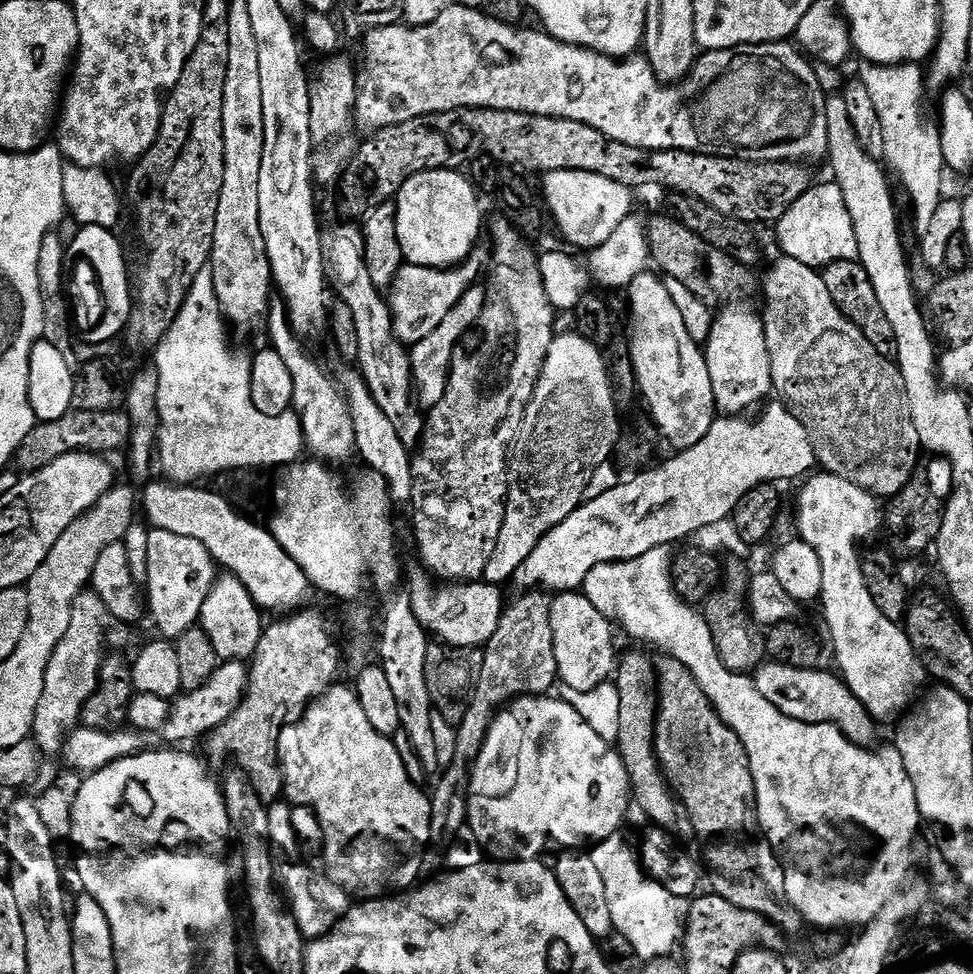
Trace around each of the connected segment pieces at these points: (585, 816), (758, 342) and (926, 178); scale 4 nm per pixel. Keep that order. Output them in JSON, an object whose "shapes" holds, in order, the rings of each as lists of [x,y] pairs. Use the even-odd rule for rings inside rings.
{"shapes":[[[[539,695],[539,696],[523,696],[520,699],[515,699],[511,702],[510,708],[516,712],[524,712],[524,716],[519,716],[516,712],[506,712],[508,710],[501,711],[499,715],[495,717],[492,721],[492,724],[488,728],[488,733],[486,734],[484,745],[481,746],[481,752],[478,754],[476,761],[472,764],[470,768],[470,779],[467,782],[467,799],[468,799],[468,819],[467,825],[473,828],[473,832],[476,838],[478,838],[478,842],[481,843],[482,848],[484,849],[485,853],[493,861],[496,862],[511,862],[513,860],[534,860],[540,857],[543,857],[543,852],[548,852],[551,848],[556,848],[555,850],[576,850],[579,849],[581,846],[588,846],[591,845],[593,842],[599,842],[605,840],[606,838],[610,838],[611,836],[617,835],[621,831],[620,828],[624,824],[624,819],[628,816],[628,804],[630,808],[630,801],[632,800],[632,783],[630,782],[630,778],[626,774],[626,766],[624,765],[624,759],[620,757],[619,752],[616,751],[615,747],[611,743],[608,744],[606,741],[603,740],[601,733],[597,731],[595,727],[591,723],[588,724],[584,721],[584,716],[579,707],[574,705],[570,705],[567,702],[567,699],[560,698],[560,700],[551,700],[551,695]]],[[[732,302],[723,309],[724,312],[715,317],[712,322],[712,329],[708,335],[706,355],[708,357],[708,369],[710,370],[710,382],[714,386],[714,398],[716,407],[724,414],[744,414],[751,404],[759,400],[767,401],[768,395],[773,395],[774,385],[772,383],[772,359],[768,353],[768,343],[764,333],[764,321],[761,313],[747,308],[747,303]]],[[[868,64],[862,83],[874,98],[878,119],[882,121],[882,134],[886,134],[884,160],[887,167],[900,175],[900,180],[912,191],[912,204],[916,207],[917,225],[923,226],[934,218],[942,199],[946,165],[940,133],[928,128],[924,121],[924,96],[926,97],[926,72],[920,64]]]]}

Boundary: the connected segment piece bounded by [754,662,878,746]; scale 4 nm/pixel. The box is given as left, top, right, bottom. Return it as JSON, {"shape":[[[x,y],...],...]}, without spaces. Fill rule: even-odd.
{"shape":[[[765,662],[755,669],[756,689],[782,714],[807,724],[835,724],[861,746],[875,745],[877,721],[835,671],[819,672],[816,668],[795,668],[792,664]]]}

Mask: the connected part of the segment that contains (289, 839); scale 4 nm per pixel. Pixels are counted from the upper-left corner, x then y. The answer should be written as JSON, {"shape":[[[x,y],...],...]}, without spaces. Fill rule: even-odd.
{"shape":[[[276,802],[268,808],[268,838],[270,863],[274,869],[275,879],[280,879],[284,887],[283,899],[287,911],[291,912],[302,930],[305,941],[318,939],[332,929],[347,914],[350,907],[350,894],[342,886],[335,884],[323,871],[315,872],[304,861],[300,853],[300,840],[296,837],[296,824],[292,821],[292,808],[285,802]]]}

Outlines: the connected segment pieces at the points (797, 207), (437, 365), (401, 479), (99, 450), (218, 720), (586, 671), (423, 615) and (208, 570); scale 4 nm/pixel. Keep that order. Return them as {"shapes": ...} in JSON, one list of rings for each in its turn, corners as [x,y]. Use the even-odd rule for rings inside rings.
{"shapes":[[[[834,182],[828,184],[813,183],[786,214],[774,225],[776,240],[780,243],[780,252],[803,264],[831,262],[833,260],[854,260],[858,257],[858,242],[854,238],[854,226],[846,210],[846,198]]],[[[483,287],[469,288],[468,293],[460,299],[460,304],[454,306],[454,310],[450,310],[450,314],[446,314],[446,319],[438,325],[438,330],[434,330],[434,334],[430,334],[430,338],[422,338],[422,342],[411,345],[414,396],[421,409],[431,410],[434,406],[438,406],[438,402],[442,402],[442,398],[446,394],[448,372],[452,368],[454,350],[460,345],[463,336],[472,331],[476,327],[476,323],[480,321],[485,303],[486,292]]],[[[359,371],[344,372],[338,376],[338,383],[343,391],[345,400],[348,401],[350,418],[354,422],[354,438],[359,459],[364,459],[369,464],[371,471],[384,479],[388,485],[391,499],[411,501],[412,498],[412,461],[410,449],[398,438],[398,430],[394,430],[394,422],[382,414],[382,406],[374,402],[370,390],[366,386],[364,377]]],[[[124,410],[115,412],[67,412],[62,418],[54,418],[54,422],[37,422],[26,434],[22,446],[14,457],[15,467],[21,468],[21,473],[37,472],[50,466],[58,458],[71,452],[90,452],[93,454],[109,454],[125,447],[129,442],[132,424],[128,413]]],[[[239,660],[221,663],[214,670],[213,676],[193,692],[184,692],[171,701],[168,720],[158,731],[158,736],[165,740],[165,745],[180,746],[183,740],[196,740],[207,737],[213,732],[242,702],[244,691],[248,688],[248,668]]],[[[579,591],[562,592],[553,599],[550,610],[550,630],[554,630],[554,655],[557,659],[557,674],[559,683],[565,684],[568,692],[587,694],[595,688],[613,679],[618,667],[618,651],[616,652],[616,636],[612,633],[613,621],[606,619]]],[[[424,576],[413,578],[410,595],[414,614],[425,630],[443,643],[459,648],[480,648],[494,638],[494,630],[498,630],[500,615],[506,607],[506,600],[500,597],[501,589],[497,585],[460,582],[455,586],[440,586],[444,588],[436,589],[431,584],[433,581]]],[[[152,528],[149,534],[149,580],[146,604],[152,607],[152,620],[161,637],[175,642],[186,630],[197,627],[202,606],[218,579],[218,565],[211,554],[194,538]]]]}

